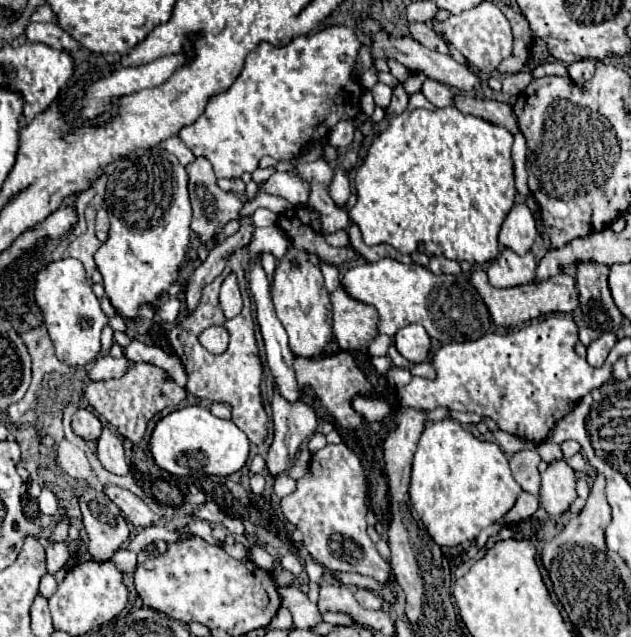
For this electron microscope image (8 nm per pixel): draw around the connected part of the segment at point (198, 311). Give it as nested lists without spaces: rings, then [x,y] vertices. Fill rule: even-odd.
[[[237,250],[229,256],[229,262],[225,266],[225,270],[203,288],[199,306],[195,308],[195,312],[187,318],[183,318],[179,322],[181,326],[181,344],[183,344],[183,354],[181,354],[181,362],[185,366],[185,372],[189,376],[187,382],[187,390],[201,398],[201,400],[211,400],[211,402],[223,402],[231,406],[233,412],[233,422],[247,434],[247,438],[261,446],[267,440],[267,430],[269,430],[269,418],[267,412],[263,408],[263,396],[261,396],[261,380],[263,380],[263,366],[259,360],[259,350],[257,350],[257,342],[253,336],[253,320],[251,320],[251,308],[249,308],[249,294],[247,294],[247,282],[245,282],[245,264],[251,260],[251,256],[247,254],[247,250]],[[235,272],[237,274],[237,284],[241,288],[241,296],[243,296],[243,310],[239,316],[227,320],[223,316],[221,304],[219,304],[219,288],[223,284],[223,280]],[[209,322],[223,322],[223,326],[229,330],[229,348],[225,354],[215,356],[209,354],[201,344],[199,344],[199,334],[209,328]]]

